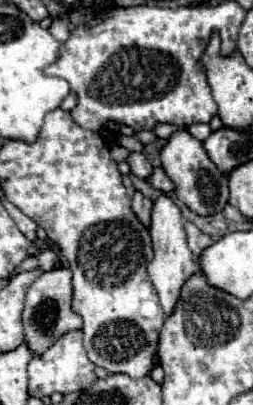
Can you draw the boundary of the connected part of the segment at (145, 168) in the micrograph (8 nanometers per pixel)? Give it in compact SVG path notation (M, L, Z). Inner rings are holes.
M131 151L125 159L131 167L131 173L141 177L141 179L147 179L151 173L153 173L153 165L147 161L147 157L143 153L137 153L137 151Z

